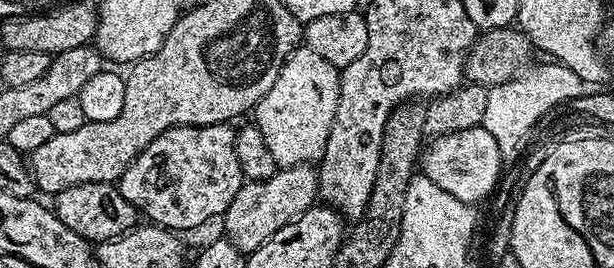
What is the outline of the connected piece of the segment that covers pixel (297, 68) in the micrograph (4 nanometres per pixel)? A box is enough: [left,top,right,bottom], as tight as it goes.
[252,45,340,168]

